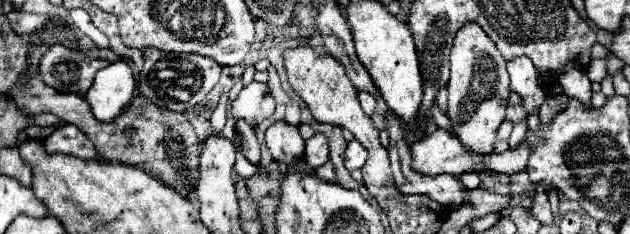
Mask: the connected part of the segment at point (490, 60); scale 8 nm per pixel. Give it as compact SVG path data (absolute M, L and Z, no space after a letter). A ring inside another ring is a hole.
M466 23L454 39L450 53L450 79L448 79L448 119L454 137L474 155L492 155L496 143L496 129L506 117L510 97L510 81L506 61L484 35L476 23Z

